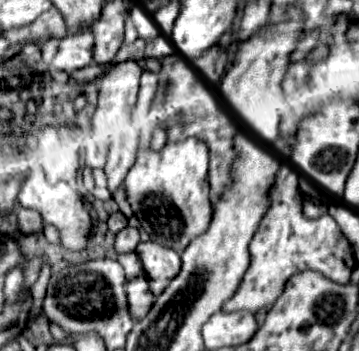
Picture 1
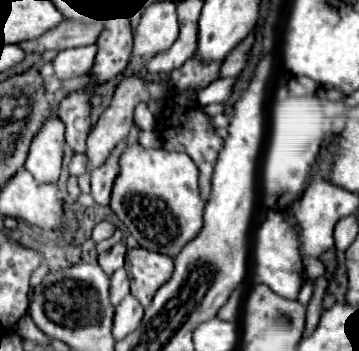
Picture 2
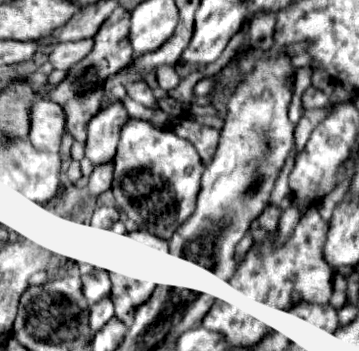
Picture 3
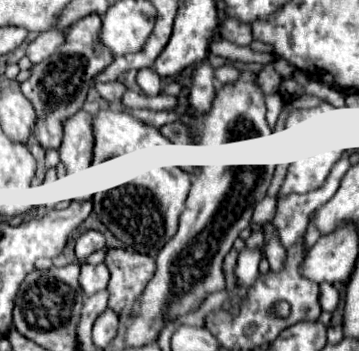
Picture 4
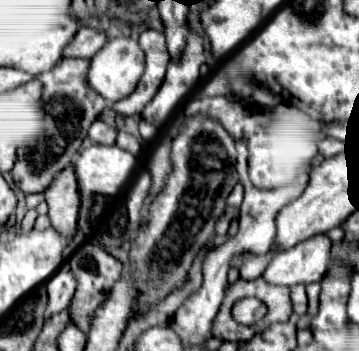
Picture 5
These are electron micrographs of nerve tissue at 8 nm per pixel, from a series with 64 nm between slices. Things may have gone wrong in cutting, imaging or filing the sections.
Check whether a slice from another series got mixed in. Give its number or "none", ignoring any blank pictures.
none

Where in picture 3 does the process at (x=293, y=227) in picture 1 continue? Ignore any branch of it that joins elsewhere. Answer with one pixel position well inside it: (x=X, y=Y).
(x=261, y=291)

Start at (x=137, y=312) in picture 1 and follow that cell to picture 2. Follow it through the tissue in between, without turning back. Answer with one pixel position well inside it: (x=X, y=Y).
(x=128, y=316)

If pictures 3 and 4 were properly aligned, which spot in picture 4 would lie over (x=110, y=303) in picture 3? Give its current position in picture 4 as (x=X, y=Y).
(x=111, y=288)

